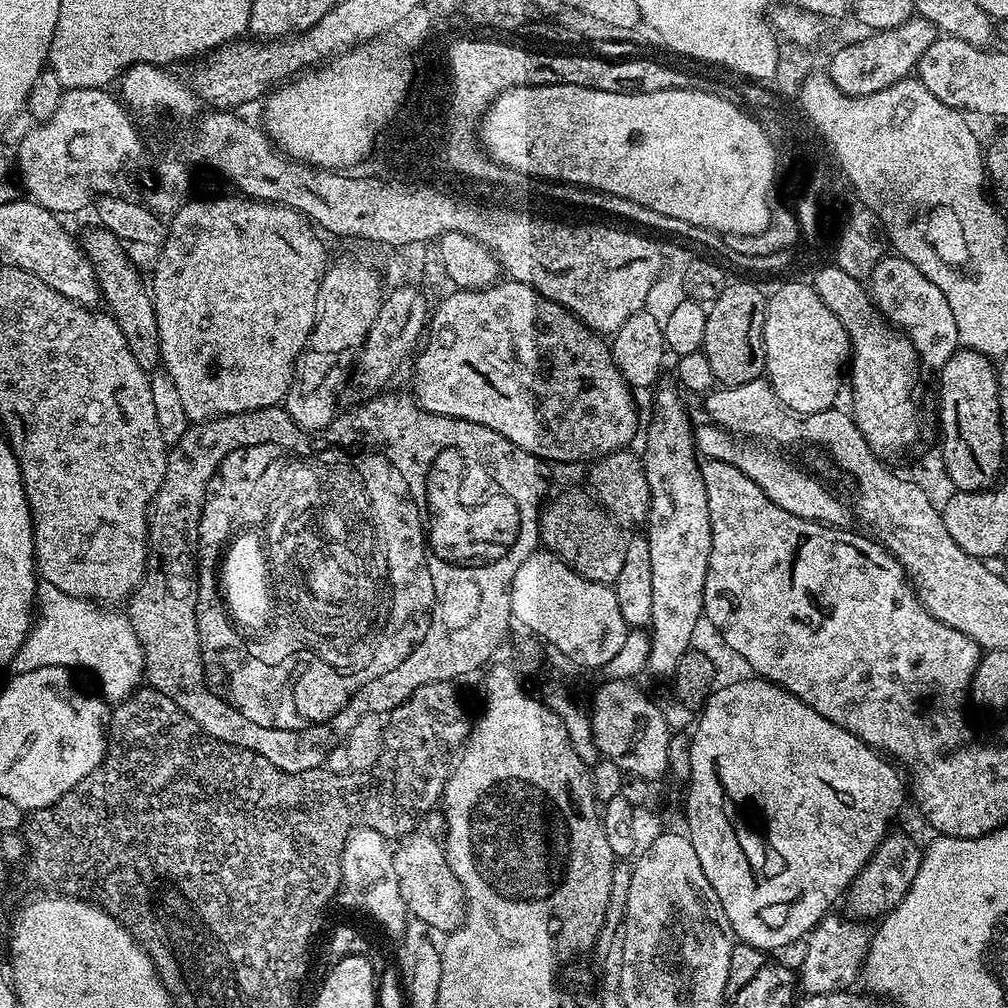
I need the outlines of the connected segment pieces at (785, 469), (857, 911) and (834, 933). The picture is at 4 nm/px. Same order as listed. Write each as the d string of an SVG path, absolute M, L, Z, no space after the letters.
M710 422L703 423L699 423L693 431L696 451L703 459L727 462L730 466L737 467L746 478L758 485L776 506L781 506L782 510L794 514L795 517L818 521L832 528L850 530L855 527L855 511L851 505L846 506L820 481L792 464L780 453L768 448L770 446L767 443L754 438L739 437Z
M895 832L885 836L884 841L877 846L875 854L868 859L868 865L852 879L852 884L846 893L846 901L848 900L848 908L852 911L849 913L853 917L880 918L892 912L898 906L898 902L902 902L906 890L910 890L910 882L914 882L914 874L918 874L922 855L921 845L918 846L910 837Z
M829 914L812 927L803 945L804 957L800 960L800 972L798 968L798 984L805 989L807 995L834 994L835 992L847 992L852 984L861 979L864 970L864 959L868 953L868 947L872 941L873 933L867 928L867 923L856 918L843 920L837 914Z

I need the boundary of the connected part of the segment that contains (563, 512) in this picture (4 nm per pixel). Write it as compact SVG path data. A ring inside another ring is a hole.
M587 491L584 492L564 492L547 501L549 504L544 513L538 516L540 544L569 564L582 578L612 586L618 574L622 574L622 561L626 558L625 529L608 515L605 508L592 501Z

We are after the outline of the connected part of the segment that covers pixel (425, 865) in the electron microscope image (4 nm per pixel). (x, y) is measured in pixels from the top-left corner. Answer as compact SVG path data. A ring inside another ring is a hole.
M408 834L395 845L394 874L398 874L398 890L406 902L409 913L420 920L429 930L440 931L440 934L453 932L464 921L464 891L454 878L454 870L444 857L444 850L439 839L431 840L428 836Z

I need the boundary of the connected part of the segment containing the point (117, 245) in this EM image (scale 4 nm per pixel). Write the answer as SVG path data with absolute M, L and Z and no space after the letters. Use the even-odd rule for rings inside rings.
M93 226L88 233L82 238L82 247L88 260L92 263L92 269L96 275L96 281L100 287L100 293L103 301L110 309L110 315L116 324L122 330L122 334L126 337L126 346L130 346L130 354L134 354L134 362L138 362L138 366L142 366L145 370L152 370L160 364L160 339L158 338L158 318L156 311L152 305L152 293L149 285L140 277L140 272L136 269L134 261L128 257L128 252L122 241L115 234L108 232L107 228L101 226Z

